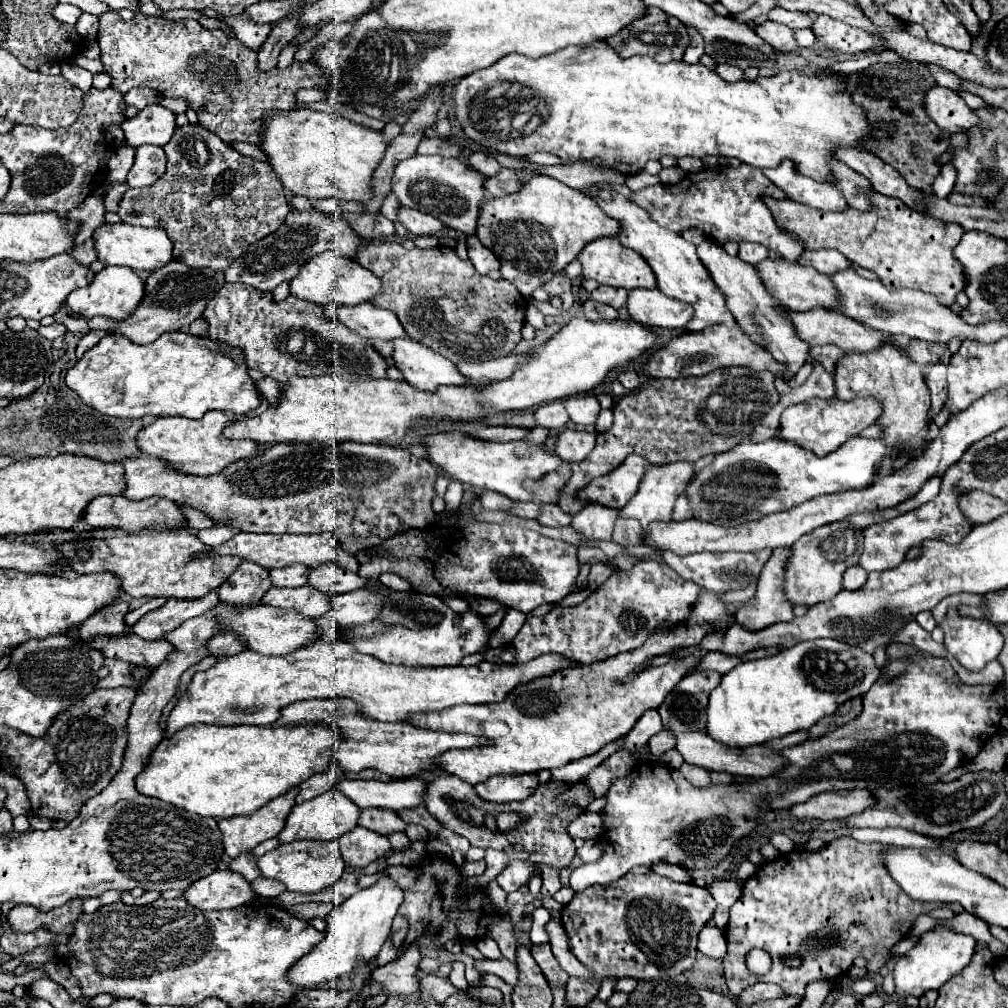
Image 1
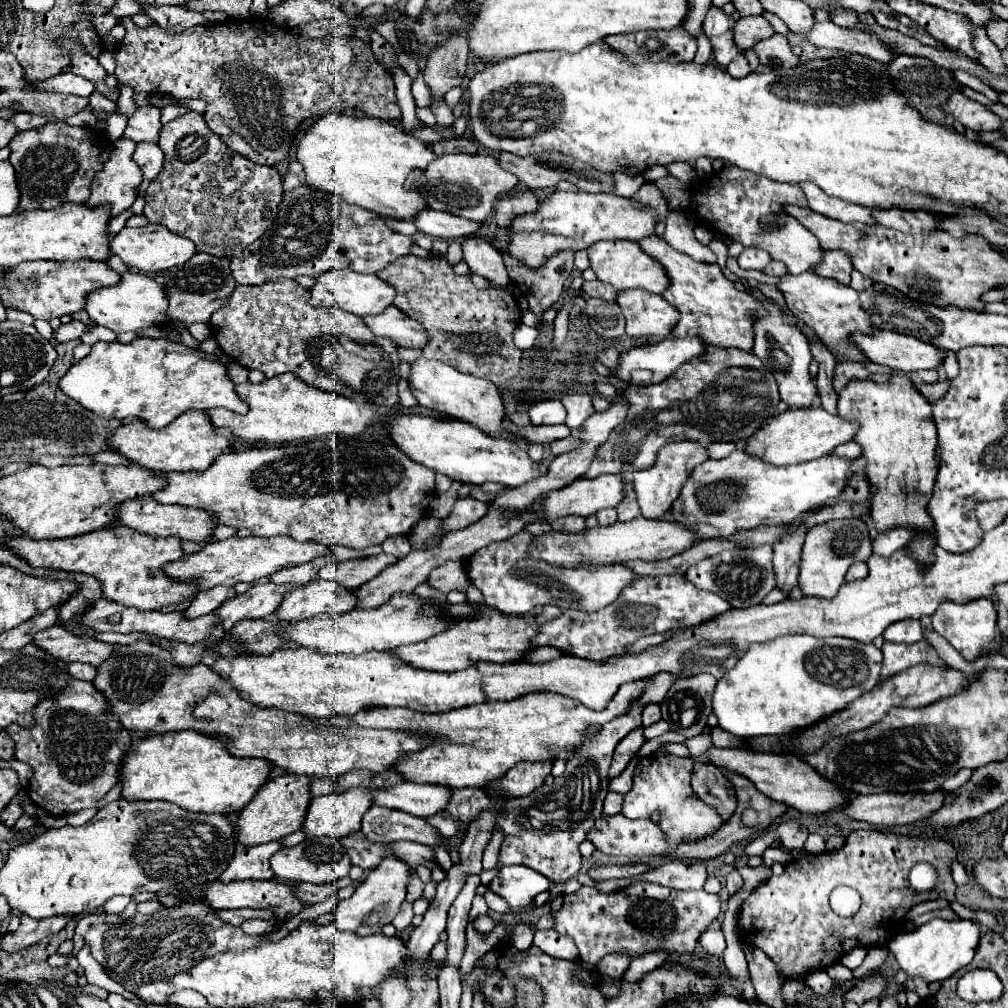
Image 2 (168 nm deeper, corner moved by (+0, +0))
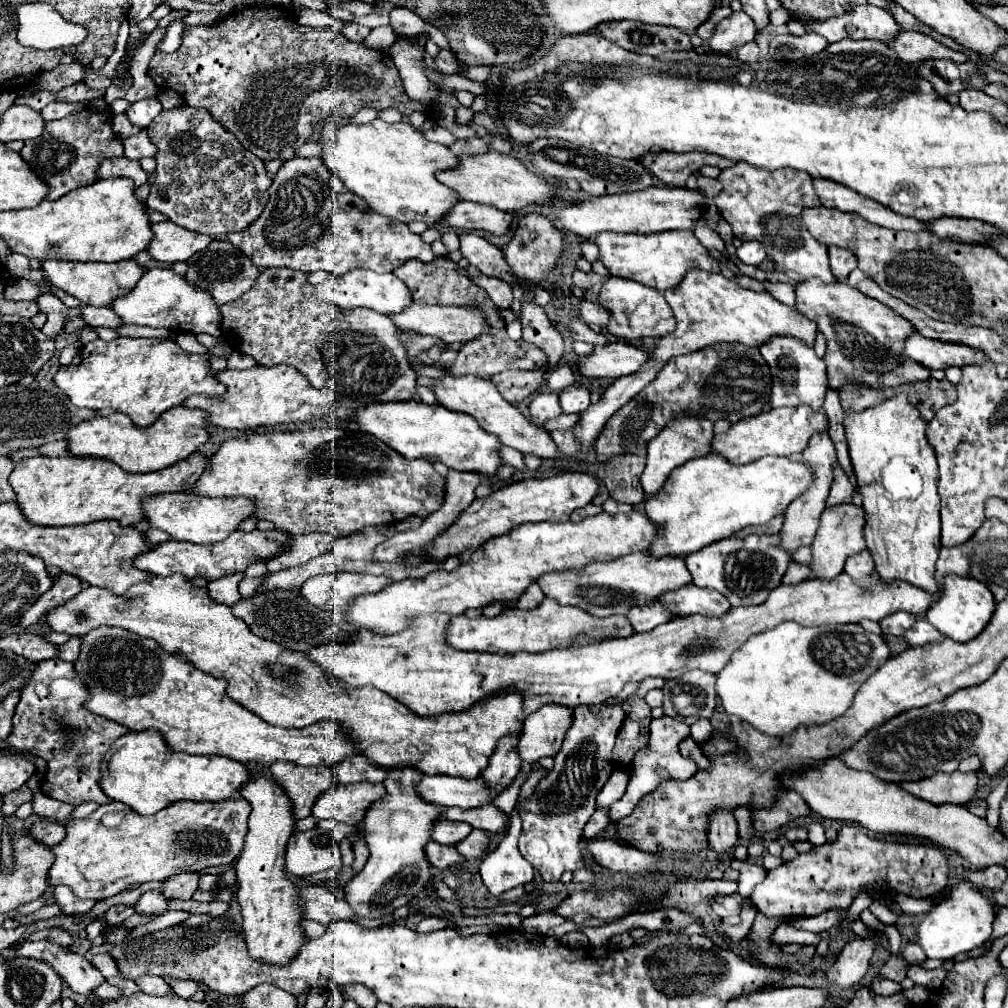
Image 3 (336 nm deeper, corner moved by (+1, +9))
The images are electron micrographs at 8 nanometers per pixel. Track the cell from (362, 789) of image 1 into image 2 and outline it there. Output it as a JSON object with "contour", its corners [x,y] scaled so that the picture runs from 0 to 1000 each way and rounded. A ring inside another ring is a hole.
{"contour":[[[396,776],[392,782],[370,784],[372,798],[382,802],[392,802],[406,806],[410,810],[424,812],[426,808],[439,806],[445,798],[447,784],[432,778],[412,778],[412,776]]]}

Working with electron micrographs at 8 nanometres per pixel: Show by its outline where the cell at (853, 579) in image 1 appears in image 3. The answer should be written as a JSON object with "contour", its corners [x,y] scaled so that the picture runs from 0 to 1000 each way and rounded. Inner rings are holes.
{"contour":[[[857,545],[857,547],[853,547],[853,549],[845,551],[845,553],[841,553],[837,566],[839,566],[845,574],[855,574],[855,572],[859,572],[861,568],[865,568],[865,566],[867,566],[867,555],[865,555],[865,551],[861,549],[861,545]]]}

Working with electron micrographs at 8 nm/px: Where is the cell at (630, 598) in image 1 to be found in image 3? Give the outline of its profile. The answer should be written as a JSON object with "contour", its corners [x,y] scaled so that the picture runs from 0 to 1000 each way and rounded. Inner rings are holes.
{"contour":[[[683,578],[671,586],[661,586],[657,592],[653,592],[645,600],[627,602],[621,612],[627,616],[627,622],[631,628],[641,628],[641,626],[645,626],[657,618],[663,618],[669,612],[679,612],[679,610],[688,610],[688,608],[702,610],[702,612],[714,612],[714,608],[720,608],[722,604],[724,604],[722,594],[716,588],[712,588],[710,584],[700,584],[700,582],[692,582],[688,578],[687,580]]]}

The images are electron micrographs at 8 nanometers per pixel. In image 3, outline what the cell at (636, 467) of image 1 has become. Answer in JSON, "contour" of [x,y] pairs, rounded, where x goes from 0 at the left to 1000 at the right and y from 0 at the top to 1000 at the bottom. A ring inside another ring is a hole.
{"contour":[[[554,469],[542,475],[520,475],[504,483],[500,481],[480,495],[470,495],[468,501],[456,509],[456,517],[452,517],[444,529],[438,529],[433,533],[433,537],[429,537],[429,541],[433,541],[433,557],[440,557],[446,551],[458,551],[464,545],[472,545],[486,533],[500,531],[518,519],[562,517],[569,505],[587,499],[593,489],[595,477],[587,469]]]}

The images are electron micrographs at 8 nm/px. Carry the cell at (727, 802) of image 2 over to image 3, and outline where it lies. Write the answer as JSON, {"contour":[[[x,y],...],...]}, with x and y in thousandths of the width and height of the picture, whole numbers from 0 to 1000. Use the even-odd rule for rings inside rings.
{"contour":[[[708,803],[702,811],[702,834],[704,840],[712,846],[722,844],[730,838],[732,834],[732,816],[724,805],[718,803]]]}

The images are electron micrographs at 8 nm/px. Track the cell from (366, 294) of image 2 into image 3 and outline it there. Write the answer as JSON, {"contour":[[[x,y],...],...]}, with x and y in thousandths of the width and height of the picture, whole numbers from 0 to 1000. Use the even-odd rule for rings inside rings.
{"contour":[[[349,267],[343,273],[337,273],[337,275],[329,273],[319,283],[315,283],[313,289],[315,289],[315,295],[319,299],[331,301],[331,303],[335,303],[339,307],[363,305],[363,307],[369,307],[369,309],[381,311],[381,313],[395,311],[397,307],[401,307],[401,305],[405,305],[409,301],[409,295],[405,295],[405,285],[391,271],[377,273],[377,271],[369,269],[369,267]]]}

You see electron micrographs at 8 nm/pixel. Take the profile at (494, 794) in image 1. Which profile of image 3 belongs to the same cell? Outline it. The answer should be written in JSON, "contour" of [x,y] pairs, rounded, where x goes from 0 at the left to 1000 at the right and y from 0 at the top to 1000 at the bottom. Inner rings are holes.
{"contour":[[[540,699],[520,715],[520,727],[512,741],[514,749],[522,757],[534,757],[538,751],[552,751],[558,741],[563,715],[567,713],[563,701]]]}

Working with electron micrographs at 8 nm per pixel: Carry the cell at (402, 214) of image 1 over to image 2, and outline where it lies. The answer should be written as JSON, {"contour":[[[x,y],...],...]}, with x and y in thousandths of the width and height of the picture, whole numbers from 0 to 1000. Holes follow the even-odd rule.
{"contour":[[[420,208],[412,218],[412,224],[416,230],[430,234],[430,236],[441,236],[441,238],[451,238],[451,236],[463,236],[473,232],[477,226],[475,220],[463,218],[463,216],[453,216],[451,212],[441,212],[434,208]]]}

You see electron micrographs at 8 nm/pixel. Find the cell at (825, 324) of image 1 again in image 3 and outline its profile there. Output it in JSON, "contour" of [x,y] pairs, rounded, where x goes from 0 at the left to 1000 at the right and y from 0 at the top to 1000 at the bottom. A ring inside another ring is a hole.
{"contour":[[[907,328],[897,336],[897,352],[911,358],[921,366],[938,366],[938,364],[956,364],[956,362],[972,362],[976,358],[976,350],[964,346],[960,342],[938,340],[931,336],[923,336]]]}

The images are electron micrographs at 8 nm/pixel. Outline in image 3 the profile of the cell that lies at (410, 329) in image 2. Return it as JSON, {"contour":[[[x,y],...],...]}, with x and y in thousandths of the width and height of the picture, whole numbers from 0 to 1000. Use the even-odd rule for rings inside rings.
{"contour":[[[409,301],[397,311],[389,311],[387,316],[395,326],[427,332],[442,340],[460,340],[484,328],[476,309],[456,305],[425,305]]]}

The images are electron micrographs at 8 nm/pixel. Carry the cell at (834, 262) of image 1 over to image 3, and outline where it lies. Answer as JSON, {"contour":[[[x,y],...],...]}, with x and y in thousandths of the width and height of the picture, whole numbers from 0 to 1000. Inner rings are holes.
{"contour":[[[821,245],[821,251],[823,251],[823,265],[825,265],[825,271],[829,273],[829,279],[839,279],[843,269],[849,267],[849,253],[841,247],[835,247],[835,245]]]}

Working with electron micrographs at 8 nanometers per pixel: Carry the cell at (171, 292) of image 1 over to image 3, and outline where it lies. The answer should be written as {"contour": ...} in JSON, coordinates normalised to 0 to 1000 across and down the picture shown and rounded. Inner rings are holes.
{"contour":[[[210,239],[202,249],[194,251],[185,259],[187,269],[185,269],[185,279],[188,283],[194,283],[196,287],[202,287],[210,293],[214,303],[228,301],[236,297],[240,291],[244,291],[250,285],[250,279],[256,275],[256,267],[242,255],[228,239]]]}

